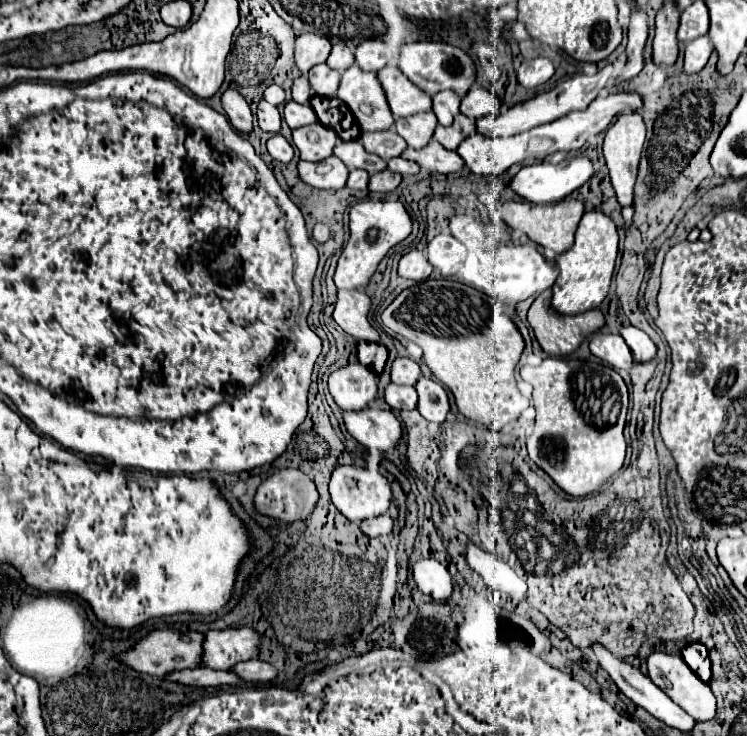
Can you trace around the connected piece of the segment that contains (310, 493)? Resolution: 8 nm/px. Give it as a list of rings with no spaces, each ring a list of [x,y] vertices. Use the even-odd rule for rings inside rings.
[[[280,470],[264,480],[256,492],[256,508],[282,522],[304,520],[318,500],[314,482],[300,470]]]

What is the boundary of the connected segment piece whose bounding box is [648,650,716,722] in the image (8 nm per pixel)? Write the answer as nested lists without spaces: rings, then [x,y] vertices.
[[[656,650],[648,656],[648,676],[650,680],[660,688],[664,690],[684,712],[688,712],[694,720],[712,720],[714,714],[716,714],[716,698],[710,690],[710,686],[700,680],[682,660],[682,656],[678,654],[670,654],[670,652],[664,652],[664,650]]]

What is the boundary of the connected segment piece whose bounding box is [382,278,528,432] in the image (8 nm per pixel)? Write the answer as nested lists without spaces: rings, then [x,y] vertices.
[[[428,278],[402,290],[400,296],[382,312],[382,322],[392,332],[414,340],[424,350],[426,366],[444,386],[452,390],[456,406],[466,418],[486,424],[494,432],[498,432],[502,426],[516,420],[528,408],[528,398],[520,394],[514,378],[514,368],[524,350],[522,334],[506,314],[496,314],[492,310],[488,298],[482,292],[454,280]]]

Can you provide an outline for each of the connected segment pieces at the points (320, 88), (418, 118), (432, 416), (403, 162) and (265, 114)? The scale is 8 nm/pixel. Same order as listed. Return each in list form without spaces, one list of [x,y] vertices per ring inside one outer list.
[[[318,64],[308,72],[312,92],[318,96],[336,96],[340,84],[340,72],[332,70],[328,64]]]
[[[422,112],[422,114],[414,114],[408,118],[398,118],[394,128],[396,132],[408,142],[410,148],[424,148],[436,128],[438,120],[434,116],[434,112]]]
[[[420,376],[420,380],[416,382],[416,390],[418,390],[420,414],[430,422],[444,422],[450,410],[450,404],[442,384],[438,384],[434,378]]]
[[[398,156],[398,158],[392,158],[392,160],[388,162],[388,170],[398,172],[398,174],[402,174],[402,176],[408,176],[408,174],[418,174],[418,172],[420,172],[420,164]]]
[[[260,100],[258,110],[256,110],[256,116],[258,116],[258,124],[260,124],[262,130],[272,132],[272,134],[280,132],[280,120],[282,118],[280,118],[280,112],[278,112],[276,106],[268,104],[266,100]]]

